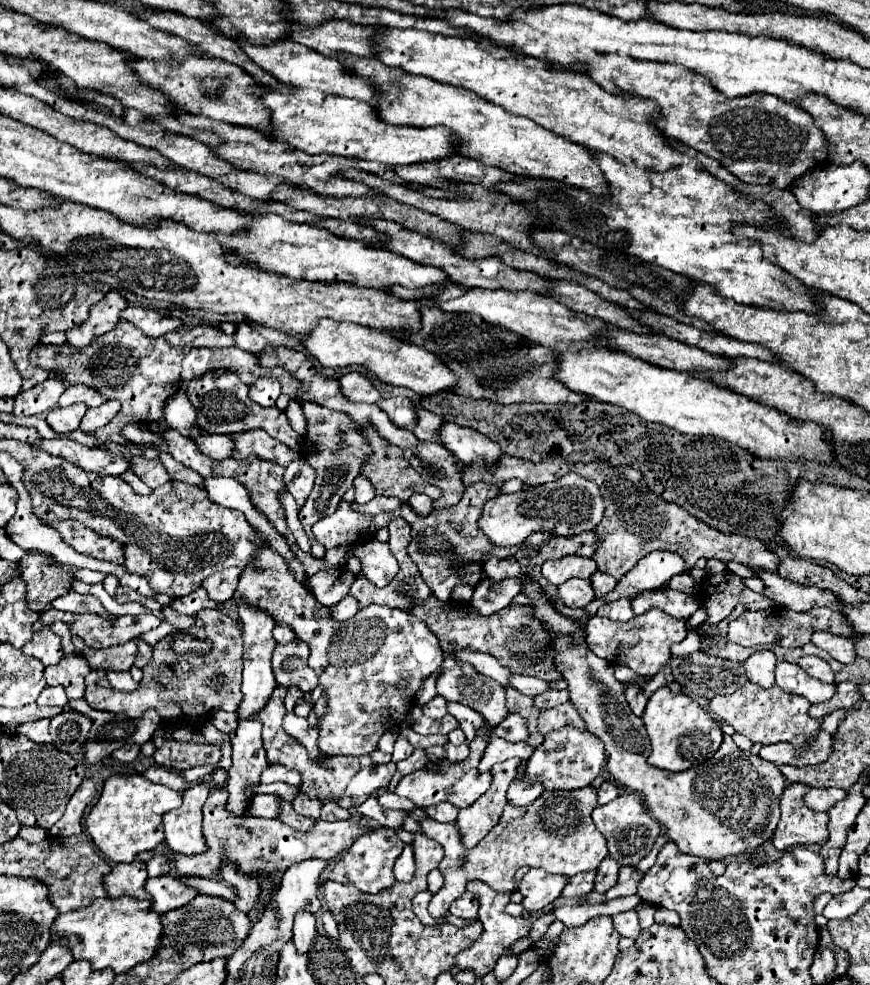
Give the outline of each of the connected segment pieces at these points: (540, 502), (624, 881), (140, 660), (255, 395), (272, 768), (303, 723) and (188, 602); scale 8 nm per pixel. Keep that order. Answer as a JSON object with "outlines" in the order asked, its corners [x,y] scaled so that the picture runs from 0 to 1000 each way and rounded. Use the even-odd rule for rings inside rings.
{"outlines":[[[[651,481],[644,487],[602,495],[593,502],[572,502],[556,512],[549,528],[549,538],[561,544],[568,554],[595,554],[616,538],[632,538],[641,544],[657,544],[680,538],[694,520],[694,510],[687,493],[664,481]]],[[[713,881],[710,895],[694,908],[697,914],[706,914],[713,910],[724,910],[731,906],[731,897],[738,891],[736,885],[729,885],[729,881]]],[[[161,652],[161,656],[159,656],[159,668],[156,668],[154,676],[166,678],[172,670],[175,670],[175,656],[168,654],[168,652]]],[[[299,384],[287,392],[287,404],[299,412],[315,412],[322,400],[322,388],[317,384]]],[[[310,776],[310,778],[301,784],[299,794],[301,794],[301,796],[313,796],[313,794],[331,794],[331,796],[336,796],[336,798],[345,798],[343,784],[338,784],[338,782],[329,782],[326,778],[320,778],[320,776]]],[[[331,723],[329,729],[326,729],[326,741],[329,741],[333,747],[338,747],[338,749],[356,763],[356,768],[366,768],[366,765],[368,765],[368,761],[366,761],[366,757],[363,757],[366,741],[359,739],[352,729],[345,729],[345,727],[340,727],[338,723]]],[[[232,597],[223,599],[223,601],[216,603],[216,605],[200,607],[200,609],[198,609],[198,619],[205,621],[205,623],[221,625],[223,621],[228,621],[228,619],[232,619],[232,617],[248,617],[248,619],[253,619],[253,617],[257,617],[257,613],[251,613],[251,611],[241,609],[239,603],[237,603],[237,599],[232,599]]]]}

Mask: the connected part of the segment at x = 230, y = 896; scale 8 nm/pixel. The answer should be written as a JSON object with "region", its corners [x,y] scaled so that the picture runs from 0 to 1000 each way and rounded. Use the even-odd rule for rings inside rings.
{"region":[[[209,891],[207,895],[214,895],[216,899],[225,902],[232,908],[248,908],[248,910],[260,910],[260,914],[269,914],[269,906],[264,899],[251,893],[232,893],[232,891]]]}

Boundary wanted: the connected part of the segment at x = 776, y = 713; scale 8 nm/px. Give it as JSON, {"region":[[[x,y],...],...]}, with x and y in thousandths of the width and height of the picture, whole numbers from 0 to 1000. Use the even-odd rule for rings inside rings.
{"region":[[[857,692],[853,698],[848,698],[844,705],[837,707],[821,707],[814,715],[814,721],[821,725],[821,729],[830,729],[844,741],[867,755],[890,755],[890,753],[908,753],[913,757],[929,755],[936,745],[943,739],[943,731],[933,729],[929,725],[931,713],[922,707],[903,705],[894,696],[887,698],[874,698],[864,692]]]}

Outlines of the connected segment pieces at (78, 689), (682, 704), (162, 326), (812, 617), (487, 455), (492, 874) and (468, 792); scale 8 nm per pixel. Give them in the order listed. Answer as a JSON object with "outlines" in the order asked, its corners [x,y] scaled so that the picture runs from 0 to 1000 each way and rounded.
{"outlines":[[[[62,631],[57,638],[71,648],[74,668],[64,676],[55,676],[51,680],[51,688],[55,696],[67,696],[67,694],[74,696],[78,709],[97,709],[97,688],[103,682],[103,676],[85,662],[83,645],[74,631]]],[[[766,696],[756,698],[738,725],[738,733],[743,737],[749,763],[745,768],[747,778],[770,784],[786,784],[800,776],[811,774],[830,753],[830,739],[823,731],[809,721],[800,711],[789,705],[772,705]]],[[[147,311],[145,315],[138,317],[138,323],[154,329],[156,333],[161,333],[168,341],[177,343],[177,341],[186,341],[191,337],[202,335],[209,325],[202,323],[193,323],[182,319],[179,315],[170,315],[170,313],[159,313],[159,311]]],[[[899,615],[878,619],[878,621],[855,621],[837,636],[836,646],[851,654],[851,656],[878,656],[878,654],[894,654],[899,658],[922,658],[926,652],[931,652],[931,646],[936,642],[954,642],[954,644],[968,644],[975,646],[982,640],[972,636],[968,629],[968,623],[961,623],[961,619],[949,617],[936,617],[931,623],[913,623],[910,619],[899,619]]],[[[513,428],[508,432],[508,451],[533,471],[543,473],[547,467],[559,467],[559,475],[566,475],[575,469],[577,455],[552,441],[549,437]]],[[[671,798],[664,802],[625,802],[609,818],[591,818],[582,814],[572,837],[545,859],[536,861],[524,835],[497,835],[497,830],[483,832],[483,843],[492,851],[501,853],[510,861],[506,885],[510,899],[494,914],[492,926],[499,932],[513,928],[517,918],[533,908],[538,893],[552,891],[572,906],[589,906],[591,885],[600,879],[623,881],[634,887],[660,889],[664,885],[685,883],[687,877],[699,869],[697,851],[685,843],[680,835],[680,822],[687,818],[685,802]]],[[[549,745],[549,749],[540,755],[540,768],[531,776],[522,778],[522,782],[515,782],[513,786],[497,786],[497,784],[490,784],[490,782],[478,782],[476,786],[469,786],[457,794],[455,806],[464,808],[464,810],[471,810],[480,820],[499,818],[499,816],[506,816],[506,814],[517,814],[526,820],[540,818],[563,800],[567,792],[563,784],[549,784],[549,774],[552,774],[552,768],[554,768],[554,761],[559,759],[559,755],[561,753],[559,753],[556,745]]]]}

